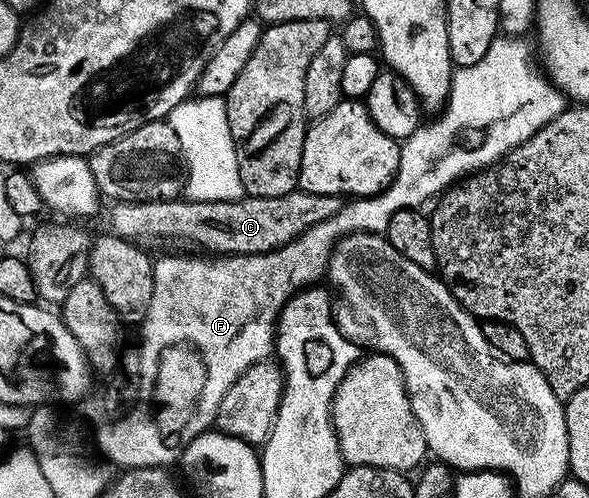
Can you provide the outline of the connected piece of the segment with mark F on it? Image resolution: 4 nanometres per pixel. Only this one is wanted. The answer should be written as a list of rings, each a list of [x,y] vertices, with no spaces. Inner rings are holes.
[[[497,36],[490,44],[486,56],[482,56],[482,60],[478,60],[478,64],[470,64],[469,66],[461,66],[453,73],[452,87],[450,88],[450,96],[448,102],[444,105],[443,110],[439,111],[437,122],[421,125],[419,130],[415,130],[409,138],[403,139],[400,147],[400,171],[394,176],[394,180],[380,194],[372,194],[368,198],[352,198],[345,201],[342,209],[334,216],[330,216],[330,220],[322,220],[322,224],[314,224],[314,228],[306,228],[306,232],[302,236],[298,236],[290,244],[284,245],[280,249],[271,250],[268,253],[260,254],[240,254],[227,255],[219,258],[205,258],[206,260],[196,260],[194,258],[186,258],[184,256],[164,256],[156,258],[153,261],[152,271],[154,272],[154,293],[150,298],[150,306],[147,314],[140,323],[140,343],[138,349],[140,352],[140,392],[136,401],[136,405],[132,407],[125,415],[109,421],[108,425],[101,428],[98,434],[99,450],[112,462],[123,469],[132,469],[134,467],[167,467],[168,463],[176,461],[183,455],[185,447],[188,446],[190,440],[196,439],[200,434],[204,433],[214,423],[220,402],[224,398],[224,394],[228,392],[228,388],[236,382],[242,373],[252,365],[267,361],[275,351],[275,332],[276,322],[280,316],[281,308],[285,306],[293,295],[297,294],[303,288],[311,287],[319,278],[323,279],[328,273],[328,262],[332,258],[332,249],[343,240],[348,234],[384,234],[390,224],[390,216],[394,216],[394,212],[402,212],[413,208],[423,207],[427,198],[435,199],[444,193],[449,186],[453,185],[457,180],[463,179],[469,172],[479,172],[497,162],[510,153],[515,146],[520,146],[526,140],[530,140],[530,136],[534,136],[534,132],[541,130],[547,122],[552,122],[554,116],[558,116],[566,109],[566,98],[561,91],[552,85],[551,81],[539,69],[538,71],[532,67],[532,62],[515,46],[513,39],[508,36]]]

